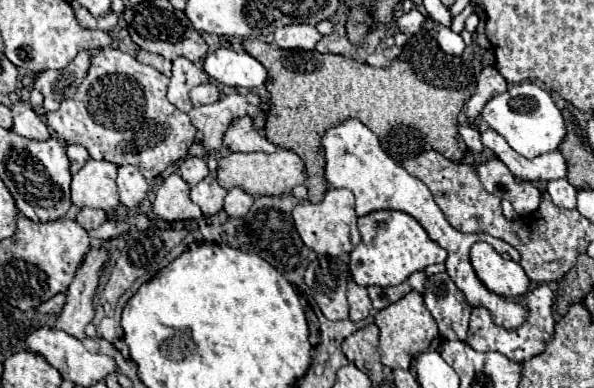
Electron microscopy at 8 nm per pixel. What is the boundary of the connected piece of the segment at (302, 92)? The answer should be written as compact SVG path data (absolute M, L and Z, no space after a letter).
M420 30L414 34L398 60L394 60L386 68L374 68L364 62L356 62L352 58L344 58L338 54L320 54L316 50L302 52L302 50L280 50L272 48L272 44L260 42L260 40L244 40L242 48L260 60L264 68L268 70L266 90L270 94L270 106L266 112L266 126L264 136L268 142L296 152L304 164L306 164L306 186L308 186L308 200L320 202L324 198L324 192L328 190L326 178L324 178L324 156L320 146L320 136L330 128L336 126L342 120L358 118L364 126L368 126L380 140L382 148L392 156L396 162L402 162L406 158L418 156L424 150L436 150L444 158L452 162L460 162L466 146L462 142L460 146L460 134L458 134L458 114L462 112L464 104L472 96L476 88L476 80L468 64L462 62L458 56L450 56L440 50L436 38L428 34L426 30Z

